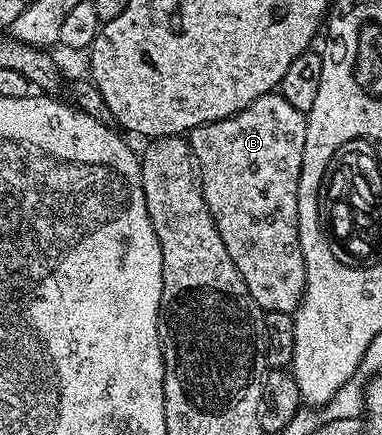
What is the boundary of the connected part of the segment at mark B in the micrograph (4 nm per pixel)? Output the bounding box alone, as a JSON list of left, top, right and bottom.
[187,93,307,312]

